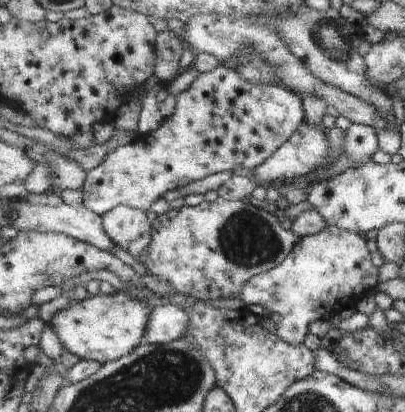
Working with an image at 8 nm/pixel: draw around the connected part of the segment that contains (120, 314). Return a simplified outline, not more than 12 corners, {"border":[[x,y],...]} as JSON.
{"border":[[123,291],[73,301],[48,326],[107,364],[132,353],[152,306]]}

